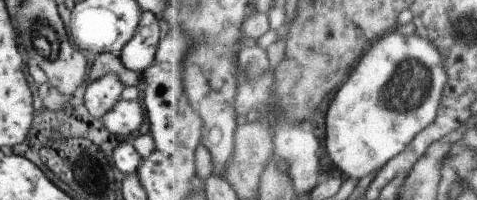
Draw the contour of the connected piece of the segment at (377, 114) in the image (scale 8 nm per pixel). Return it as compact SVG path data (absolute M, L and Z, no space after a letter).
M395 29L379 38L353 67L348 80L336 91L328 105L324 142L333 164L349 178L363 179L379 171L399 155L441 111L443 92L448 84L447 64L431 40L418 33L401 35Z

